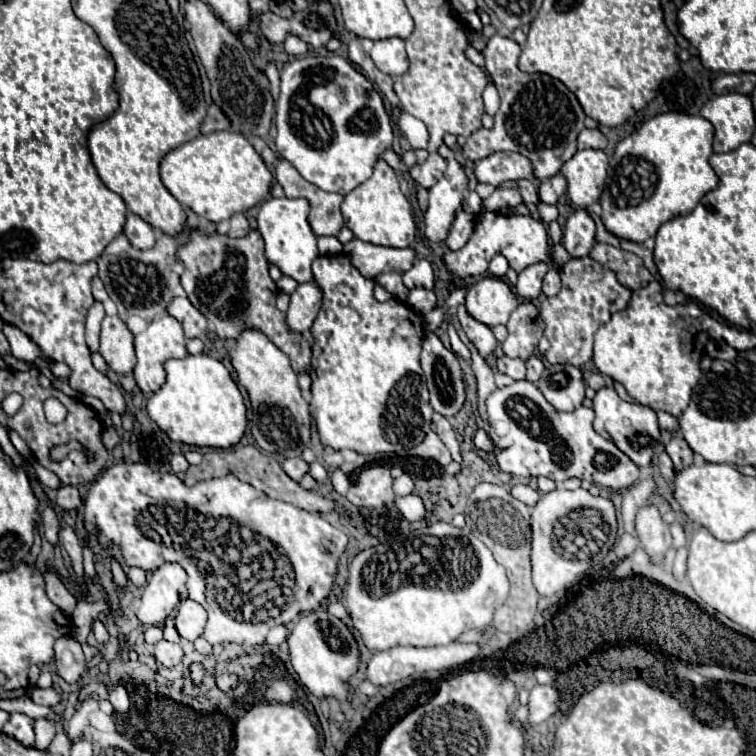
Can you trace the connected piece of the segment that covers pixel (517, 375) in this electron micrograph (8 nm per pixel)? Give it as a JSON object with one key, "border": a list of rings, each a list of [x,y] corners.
{"border":[[[500,356],[496,360],[496,368],[498,372],[514,378],[514,380],[524,380],[526,378],[526,366],[524,360],[520,358],[508,358],[508,356]]]}

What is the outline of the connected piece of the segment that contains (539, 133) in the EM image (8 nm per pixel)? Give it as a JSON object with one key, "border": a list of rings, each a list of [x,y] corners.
{"border":[[[494,34],[482,54],[486,60],[486,72],[494,80],[502,102],[500,110],[494,116],[494,126],[490,130],[480,128],[468,136],[466,144],[462,146],[464,158],[474,162],[494,152],[520,152],[532,162],[534,178],[546,180],[558,174],[562,164],[576,152],[576,136],[584,128],[586,114],[582,112],[576,96],[560,80],[554,80],[554,84],[546,84],[540,74],[520,72],[520,46],[510,38]]]}

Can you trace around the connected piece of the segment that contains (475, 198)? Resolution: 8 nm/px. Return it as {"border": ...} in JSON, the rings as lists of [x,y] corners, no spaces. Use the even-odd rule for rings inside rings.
{"border":[[[469,191],[462,205],[462,210],[472,214],[479,214],[481,209],[482,199],[475,191]]]}

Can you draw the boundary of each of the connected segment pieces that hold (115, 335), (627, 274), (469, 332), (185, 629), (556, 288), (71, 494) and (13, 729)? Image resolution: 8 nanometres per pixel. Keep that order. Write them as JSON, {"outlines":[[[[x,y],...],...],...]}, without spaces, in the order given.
{"outlines":[[[[106,316],[100,332],[100,354],[118,374],[132,374],[136,364],[132,332],[118,316]]],[[[596,244],[590,250],[590,258],[600,262],[602,266],[608,266],[616,274],[618,282],[622,286],[628,286],[628,290],[640,290],[652,280],[652,274],[644,268],[642,260],[636,254],[626,252],[622,248]]],[[[464,304],[458,306],[458,320],[460,320],[460,324],[462,324],[462,330],[464,330],[466,336],[470,338],[470,342],[472,342],[472,344],[476,346],[476,350],[480,352],[480,356],[482,356],[482,358],[488,358],[488,356],[494,352],[496,344],[498,344],[496,338],[494,338],[494,334],[492,334],[492,330],[490,330],[486,324],[474,320],[474,318],[466,312]]],[[[190,598],[182,600],[180,608],[178,608],[178,616],[176,616],[178,634],[192,642],[198,636],[202,636],[204,624],[206,624],[206,610],[198,602],[194,602]]],[[[550,268],[548,274],[544,276],[544,284],[542,284],[542,292],[546,296],[556,296],[560,292],[560,276],[556,268]]],[[[60,486],[58,494],[56,494],[56,504],[62,510],[76,510],[76,508],[80,508],[82,506],[82,498],[80,498],[78,488],[74,488],[74,486]]],[[[12,712],[8,722],[4,724],[2,732],[16,738],[18,742],[22,742],[24,746],[34,746],[34,720],[22,712]]]]}

